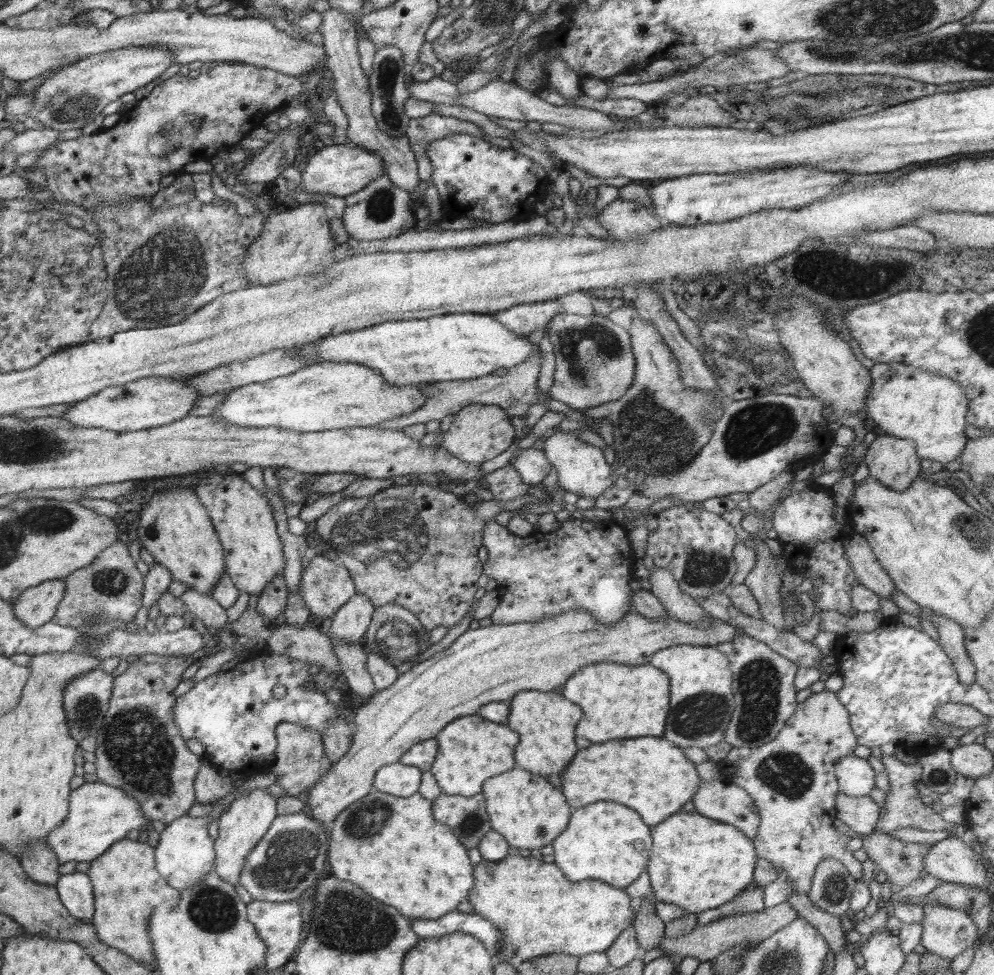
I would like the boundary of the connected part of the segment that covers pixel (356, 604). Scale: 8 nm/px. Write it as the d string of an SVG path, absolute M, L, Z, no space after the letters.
M356 593L342 605L327 623L325 629L331 640L342 640L346 644L362 644L371 624L374 606L365 594Z

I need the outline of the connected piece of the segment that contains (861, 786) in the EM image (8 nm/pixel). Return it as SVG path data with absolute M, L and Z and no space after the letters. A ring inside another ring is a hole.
M856 755L846 756L836 766L839 790L851 797L869 796L875 787L875 772L871 765Z

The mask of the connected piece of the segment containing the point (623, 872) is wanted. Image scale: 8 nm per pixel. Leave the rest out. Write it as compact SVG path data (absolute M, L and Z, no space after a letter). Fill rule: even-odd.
M614 801L593 802L590 806L573 808L569 818L570 824L552 842L554 863L566 875L570 882L601 880L614 888L624 889L632 884L647 864L652 850L650 826L640 820L640 814Z

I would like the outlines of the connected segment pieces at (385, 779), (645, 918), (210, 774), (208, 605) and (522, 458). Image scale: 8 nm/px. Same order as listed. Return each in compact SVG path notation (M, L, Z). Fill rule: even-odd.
M399 762L382 766L373 778L373 788L397 797L409 797L417 792L422 778L421 769Z
M654 897L644 898L644 902L635 912L632 925L642 952L659 948L660 941L665 936L665 922L655 913L657 902Z
M204 757L195 776L195 800L203 805L214 804L234 790L232 781L222 781L220 771L214 768Z
M187 588L181 599L187 610L202 620L206 628L214 630L227 628L226 609L222 608L211 595Z
M541 447L518 449L517 452L512 465L518 471L522 482L529 486L542 483L553 466L547 461Z

